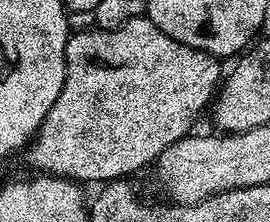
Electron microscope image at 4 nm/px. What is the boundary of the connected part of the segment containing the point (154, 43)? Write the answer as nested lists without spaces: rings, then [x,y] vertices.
[[[148,16],[131,19],[131,23],[119,27],[115,31],[107,31],[106,29],[94,27],[74,32],[70,36],[67,47],[65,48],[63,91],[59,91],[59,99],[55,99],[51,111],[47,111],[47,119],[43,119],[43,123],[37,128],[37,134],[35,134],[33,140],[27,146],[30,163],[37,168],[34,170],[38,174],[60,177],[65,181],[76,181],[78,183],[86,183],[85,181],[108,183],[110,181],[128,178],[130,176],[128,173],[137,173],[144,165],[152,166],[156,162],[157,157],[163,151],[167,151],[167,147],[171,147],[171,143],[188,137],[194,132],[193,124],[196,123],[197,116],[204,109],[206,112],[214,100],[215,90],[218,88],[219,82],[223,77],[221,65],[222,62],[210,55],[210,53],[204,53],[195,47],[187,47],[183,43],[171,39],[171,35],[164,33],[154,21],[149,20]]]

